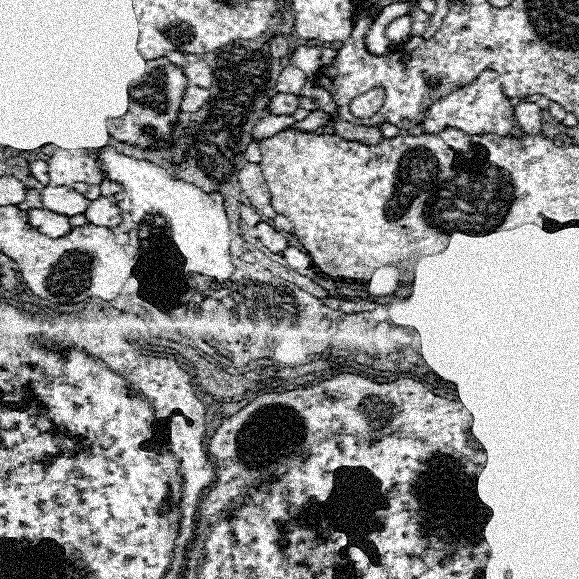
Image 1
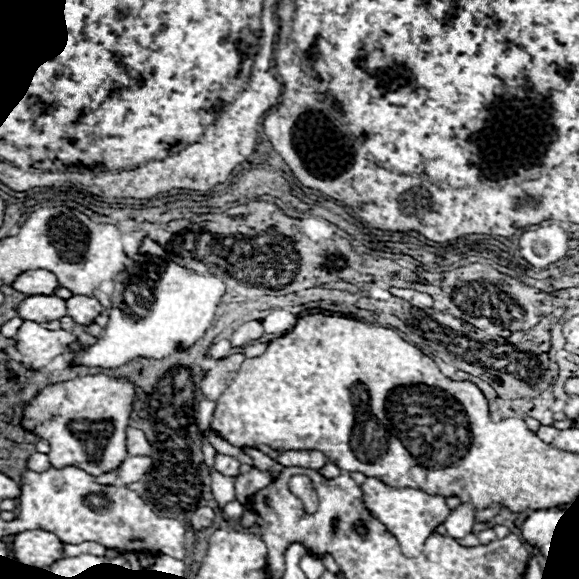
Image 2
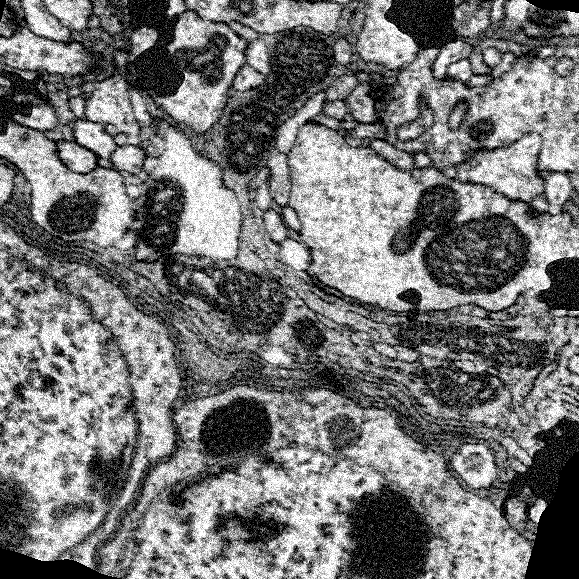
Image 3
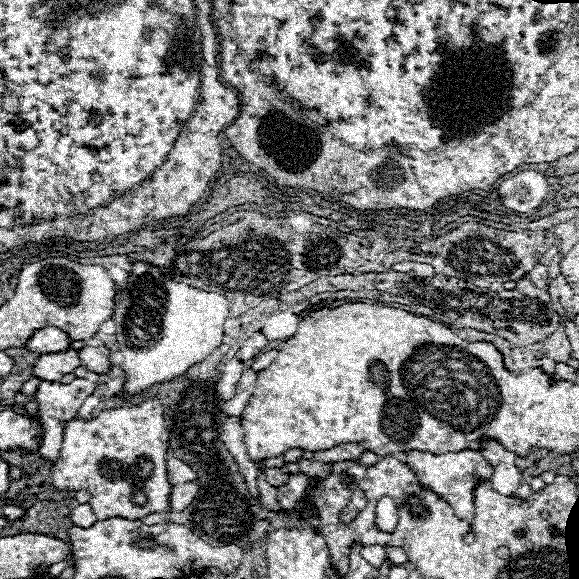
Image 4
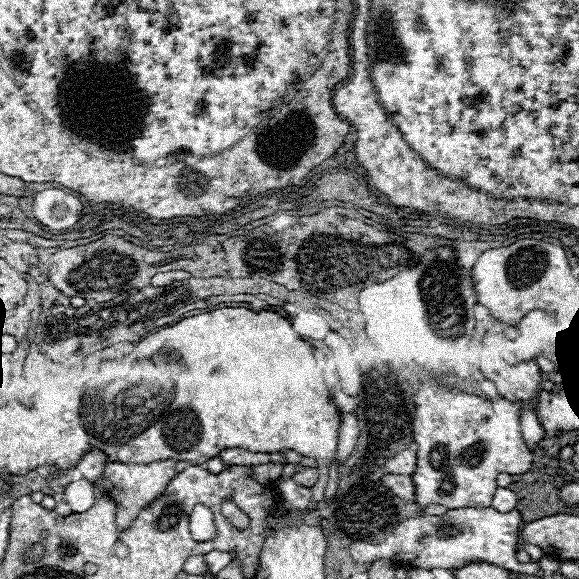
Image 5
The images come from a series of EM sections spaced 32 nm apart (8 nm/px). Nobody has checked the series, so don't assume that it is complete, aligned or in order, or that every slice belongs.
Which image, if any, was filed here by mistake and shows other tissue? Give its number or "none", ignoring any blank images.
none

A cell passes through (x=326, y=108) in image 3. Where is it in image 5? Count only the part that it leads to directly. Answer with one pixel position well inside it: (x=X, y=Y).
(x=308, y=477)

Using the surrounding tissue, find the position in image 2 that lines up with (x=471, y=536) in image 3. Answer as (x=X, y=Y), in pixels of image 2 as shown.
(x=578, y=184)

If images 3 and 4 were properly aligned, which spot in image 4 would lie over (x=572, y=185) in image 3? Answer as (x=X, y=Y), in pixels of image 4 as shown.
(x=519, y=487)

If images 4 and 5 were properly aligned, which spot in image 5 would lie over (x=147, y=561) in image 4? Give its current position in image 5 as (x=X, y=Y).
(x=444, y=550)

